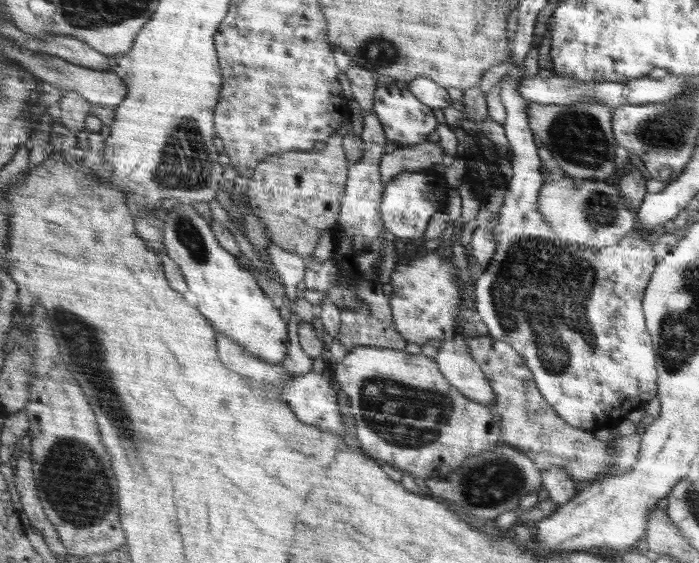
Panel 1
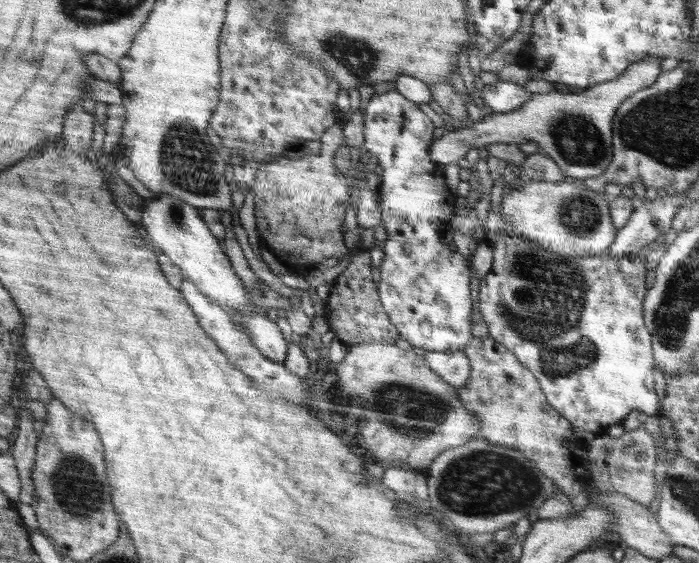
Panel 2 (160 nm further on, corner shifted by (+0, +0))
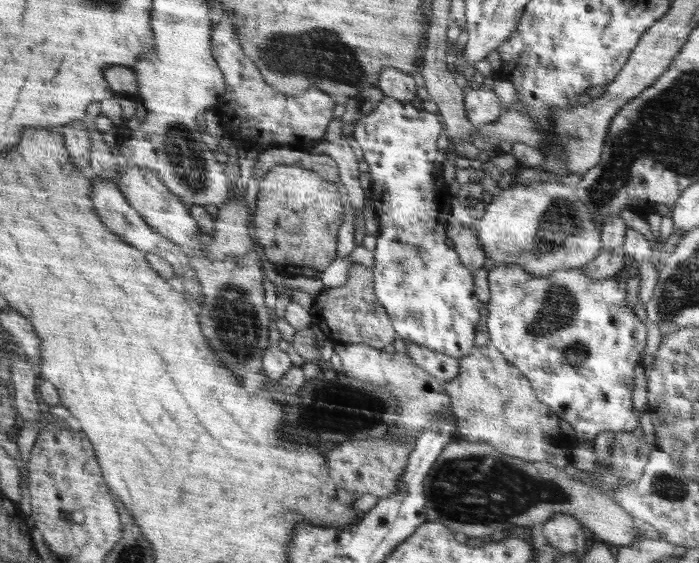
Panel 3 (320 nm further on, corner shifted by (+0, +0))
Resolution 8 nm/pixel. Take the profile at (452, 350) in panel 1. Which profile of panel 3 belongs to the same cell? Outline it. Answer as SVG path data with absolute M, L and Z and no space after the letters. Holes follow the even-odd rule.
M404 339L406 352L415 363L434 375L439 381L448 382L452 380L459 371L459 359L435 350L420 346L415 342Z

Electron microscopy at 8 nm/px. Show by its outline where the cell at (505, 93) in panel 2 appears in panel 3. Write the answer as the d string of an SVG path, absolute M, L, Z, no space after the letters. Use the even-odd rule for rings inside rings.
M474 85L472 91L465 93L464 108L475 128L490 125L505 112L490 86L486 88L482 85Z

